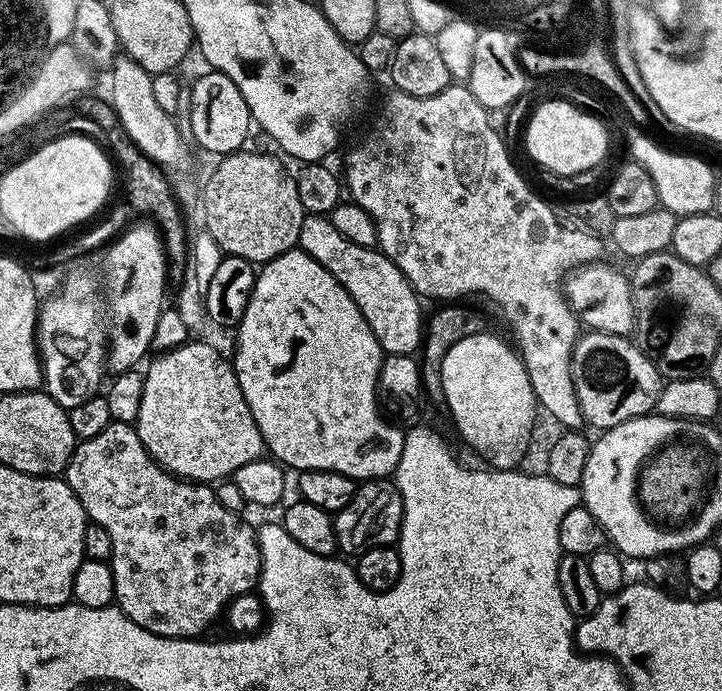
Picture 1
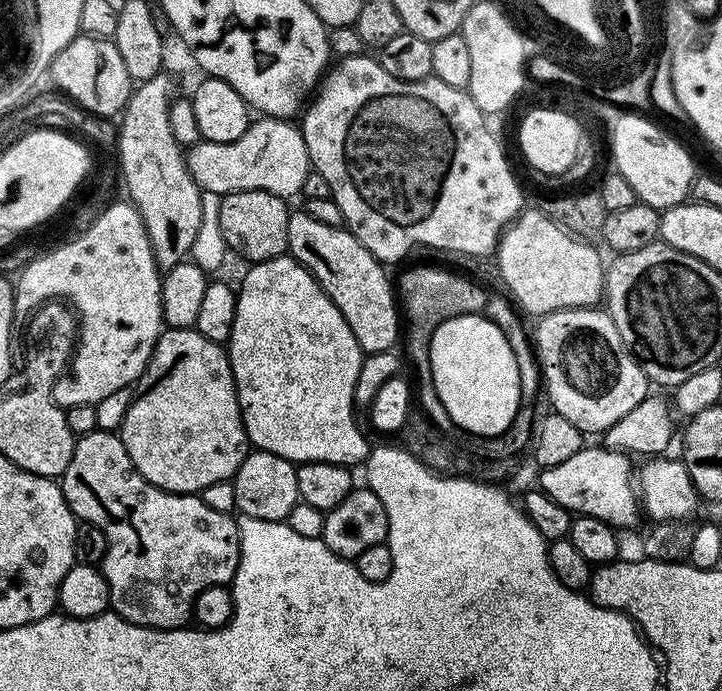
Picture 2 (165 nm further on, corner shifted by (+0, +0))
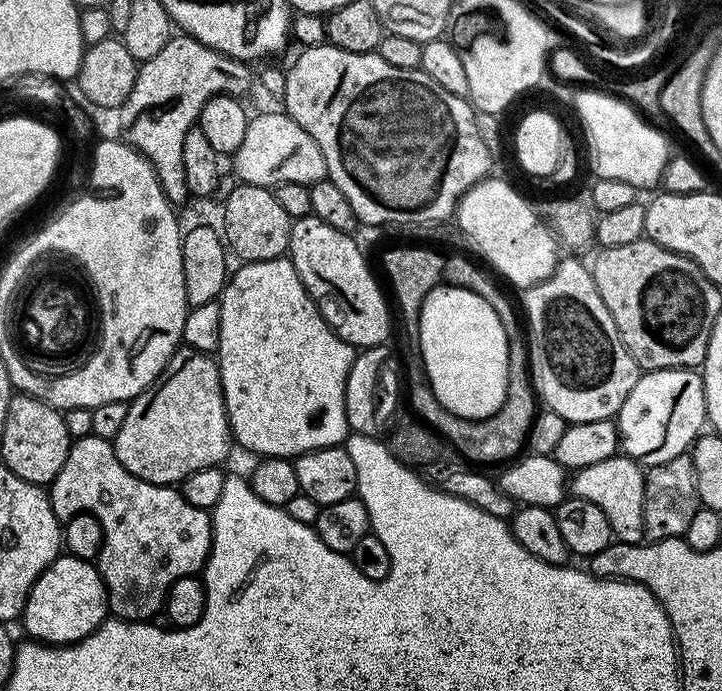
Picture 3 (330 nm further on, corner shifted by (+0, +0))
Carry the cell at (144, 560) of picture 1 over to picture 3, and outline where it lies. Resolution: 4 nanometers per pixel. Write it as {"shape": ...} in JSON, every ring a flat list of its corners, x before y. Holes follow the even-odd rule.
{"shape":[[91,435,72,441,72,449,62,462,62,470,50,485,52,509,61,518,88,512,98,518,104,531,104,545,98,557,100,577,108,591,108,611,113,617,133,622,148,622,164,607,164,598,178,578,203,573,212,549,212,517,209,509,190,506,175,487,143,481,128,473,115,456,113,441]]}

